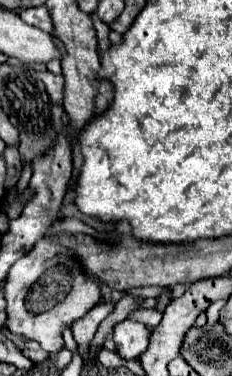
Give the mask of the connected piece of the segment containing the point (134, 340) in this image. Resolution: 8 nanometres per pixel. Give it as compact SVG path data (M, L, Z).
M128 318L114 324L114 330L112 330L116 352L126 360L138 358L142 352L146 352L150 344L150 336L152 336L152 328L148 324L128 320Z

